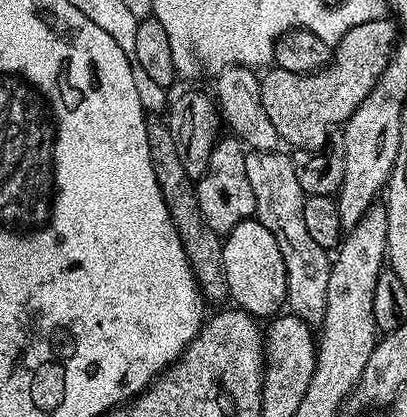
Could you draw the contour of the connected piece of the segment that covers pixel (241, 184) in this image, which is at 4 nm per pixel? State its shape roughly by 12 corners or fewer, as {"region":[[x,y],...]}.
{"region":[[220,136],[194,186],[209,227],[255,217],[244,144]]}

